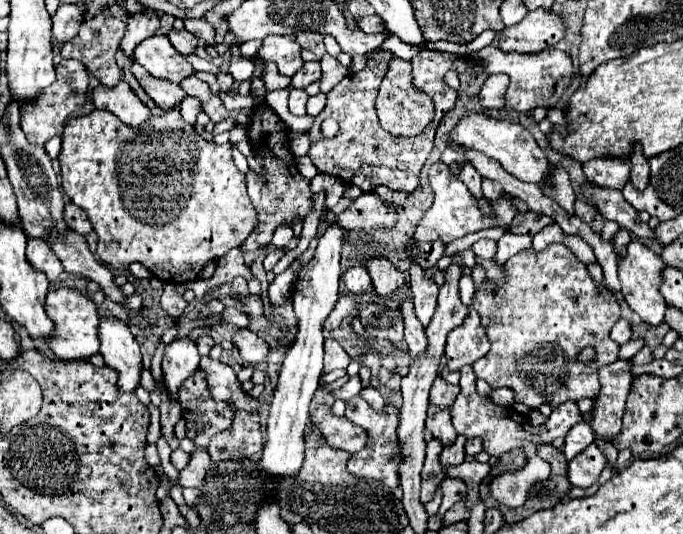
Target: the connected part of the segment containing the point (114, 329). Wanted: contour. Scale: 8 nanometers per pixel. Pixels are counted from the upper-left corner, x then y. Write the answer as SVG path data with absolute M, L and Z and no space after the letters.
M102 318L100 352L104 356L106 366L116 370L118 374L118 392L134 392L140 386L142 354L128 326L116 318Z

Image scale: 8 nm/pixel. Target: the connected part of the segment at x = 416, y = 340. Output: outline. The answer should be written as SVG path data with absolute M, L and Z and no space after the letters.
M404 296L402 298L400 312L402 312L402 320L404 320L404 336L406 336L404 340L408 342L410 356L422 354L422 350L426 350L426 334L424 334L422 324L416 318L412 296Z

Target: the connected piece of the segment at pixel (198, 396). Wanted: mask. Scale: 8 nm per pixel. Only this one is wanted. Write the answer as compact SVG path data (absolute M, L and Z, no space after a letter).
M200 368L178 388L178 402L186 420L186 438L204 450L208 448L208 438L226 430L234 420L230 404L216 402L210 396L206 374Z

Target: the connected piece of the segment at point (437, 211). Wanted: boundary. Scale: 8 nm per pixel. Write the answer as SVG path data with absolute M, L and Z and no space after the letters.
M436 162L430 168L428 182L430 182L430 188L434 192L434 202L426 210L426 214L422 216L422 220L418 222L418 226L414 230L414 240L418 240L418 242L422 242L422 240L442 240L444 244L450 244L452 240L462 238L462 236L472 234L472 232L480 232L480 230L486 230L486 228L496 228L500 224L510 224L514 220L514 216L518 214L518 208L514 206L510 194L502 194L502 198L492 200L490 202L492 214L490 216L484 214L478 206L478 200L470 194L466 184L460 182L450 172L450 168L442 162Z

